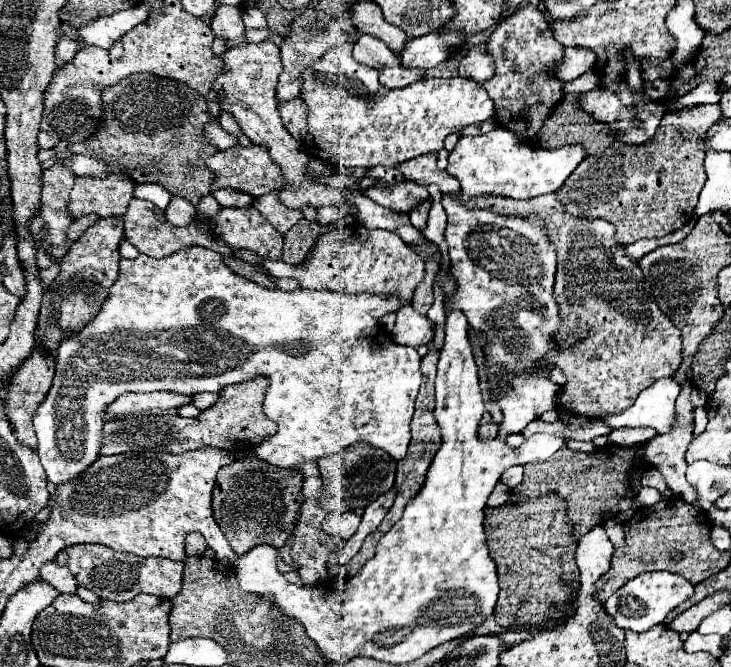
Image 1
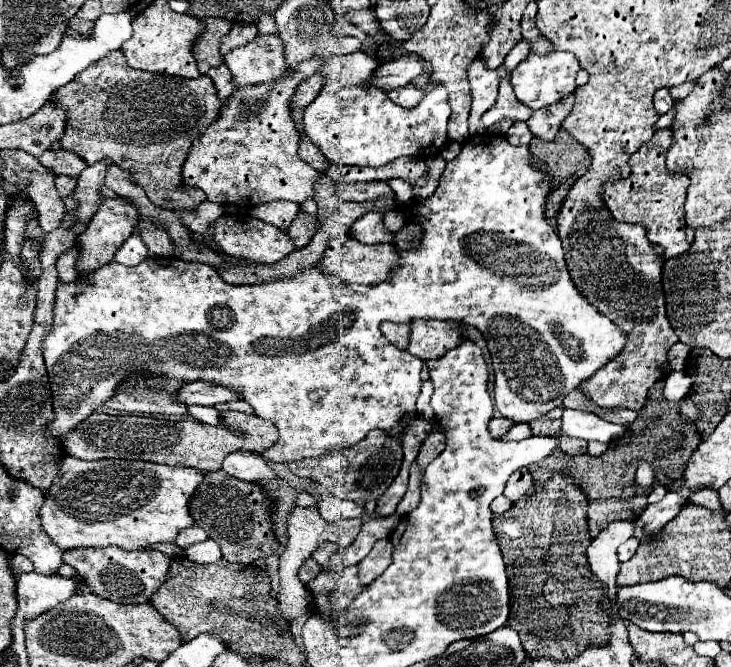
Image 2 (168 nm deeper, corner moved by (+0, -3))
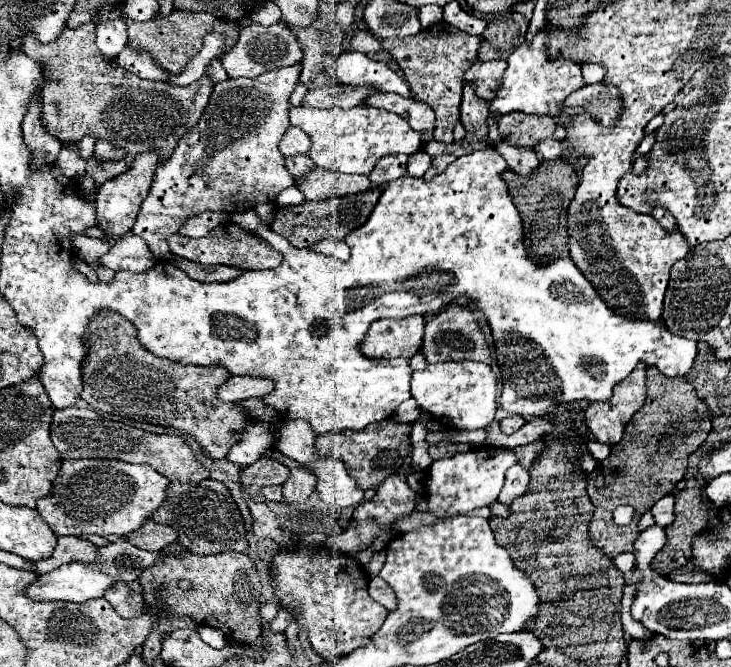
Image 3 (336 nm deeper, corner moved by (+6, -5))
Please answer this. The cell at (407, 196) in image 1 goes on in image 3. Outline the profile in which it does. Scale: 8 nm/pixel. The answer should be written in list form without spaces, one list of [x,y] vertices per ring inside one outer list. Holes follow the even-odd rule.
[[[315,167],[311,173],[305,175],[303,183],[297,183],[303,195],[309,201],[325,201],[331,197],[345,197],[353,193],[363,193],[371,187],[367,175],[347,175],[339,171],[323,171]]]

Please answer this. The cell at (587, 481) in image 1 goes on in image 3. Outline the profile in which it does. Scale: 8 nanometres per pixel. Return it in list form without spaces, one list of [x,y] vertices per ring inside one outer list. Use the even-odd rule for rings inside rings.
[[[657,367],[647,369],[645,405],[627,423],[623,439],[611,447],[609,457],[599,461],[593,473],[587,473],[587,493],[595,507],[589,537],[595,547],[607,557],[633,549],[631,543],[637,537],[641,515],[657,499],[677,489],[677,483],[687,471],[687,457],[707,439],[709,427],[709,411],[685,377],[665,377]],[[599,477],[603,479],[603,487],[597,487]],[[619,505],[631,505],[635,509],[633,521],[625,527],[613,521],[613,509]]]

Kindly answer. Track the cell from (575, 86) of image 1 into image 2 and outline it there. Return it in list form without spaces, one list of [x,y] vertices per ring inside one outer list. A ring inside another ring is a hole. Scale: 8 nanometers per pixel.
[[[573,93],[567,95],[567,97],[563,97],[561,101],[545,107],[545,109],[533,111],[533,115],[531,115],[529,121],[527,121],[529,131],[531,131],[535,137],[543,139],[543,141],[553,141],[555,135],[557,135],[559,129],[561,129],[563,119],[569,115],[571,107],[573,107]]]

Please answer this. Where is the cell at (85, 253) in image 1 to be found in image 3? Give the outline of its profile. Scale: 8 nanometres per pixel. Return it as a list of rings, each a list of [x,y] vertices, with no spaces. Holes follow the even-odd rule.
[[[145,151],[145,153],[137,155],[137,159],[133,161],[133,165],[129,167],[129,171],[125,175],[119,175],[117,179],[111,179],[109,183],[105,183],[97,191],[97,197],[95,197],[97,227],[103,231],[107,241],[117,241],[117,237],[123,237],[127,231],[131,231],[131,227],[135,223],[135,217],[139,213],[141,201],[147,197],[147,191],[151,187],[157,163],[159,163],[157,153]]]

